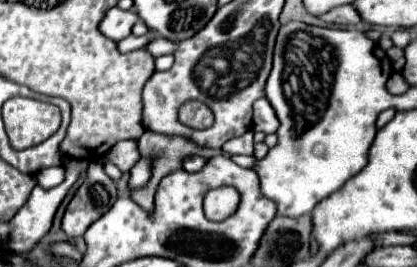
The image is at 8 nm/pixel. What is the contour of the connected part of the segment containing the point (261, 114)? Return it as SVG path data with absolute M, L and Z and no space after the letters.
M263 97L255 105L255 115L253 115L253 131L263 131L263 133L275 133L279 129L279 119L269 105L269 101Z

